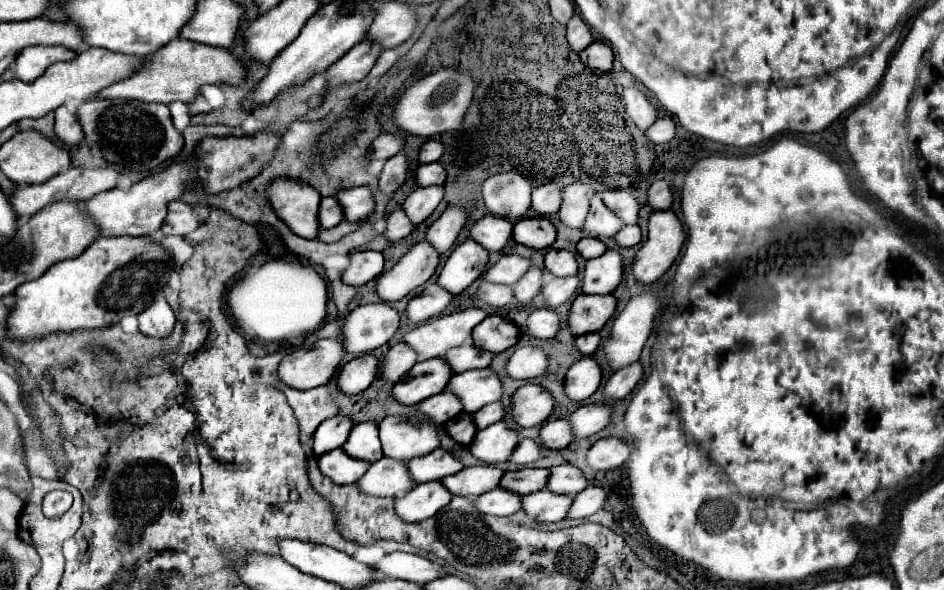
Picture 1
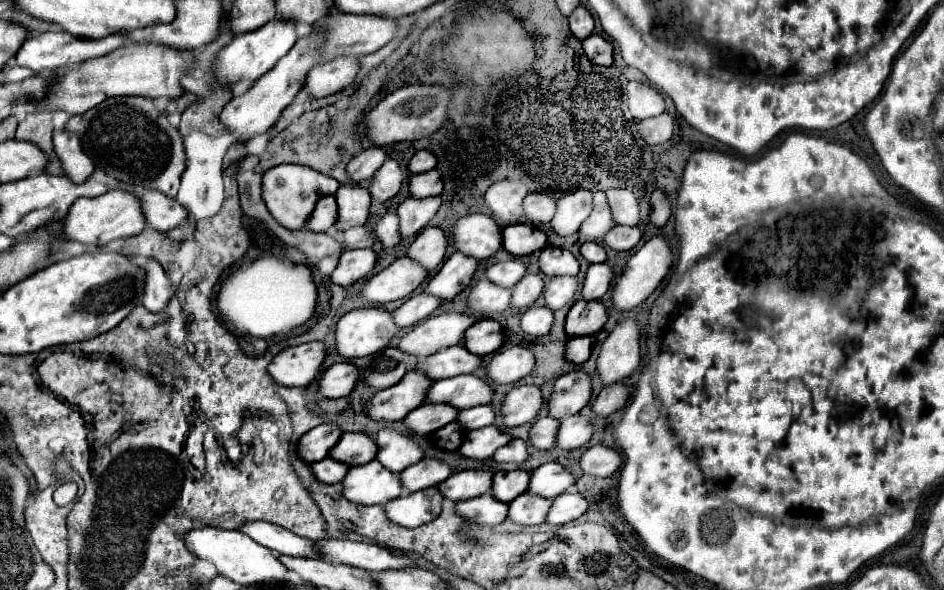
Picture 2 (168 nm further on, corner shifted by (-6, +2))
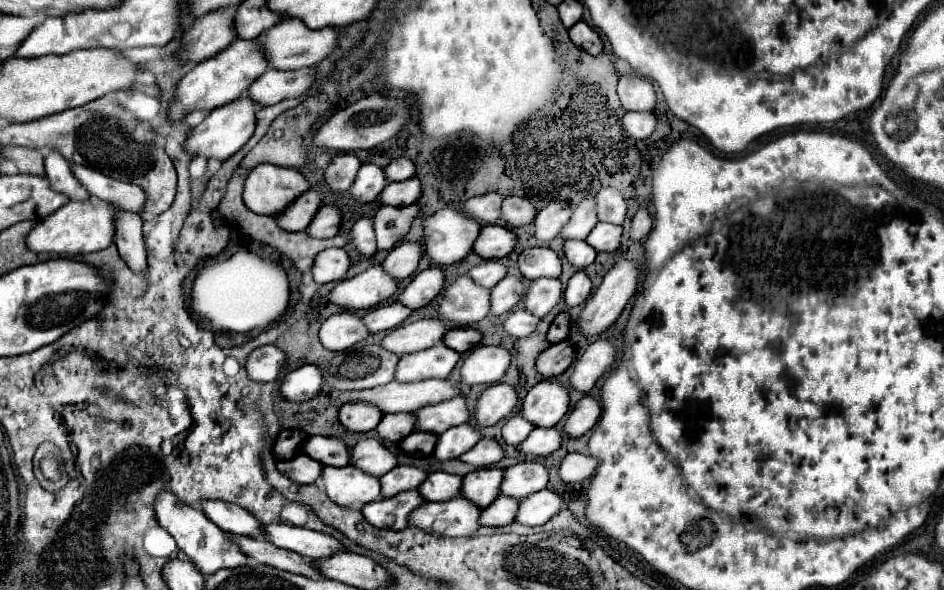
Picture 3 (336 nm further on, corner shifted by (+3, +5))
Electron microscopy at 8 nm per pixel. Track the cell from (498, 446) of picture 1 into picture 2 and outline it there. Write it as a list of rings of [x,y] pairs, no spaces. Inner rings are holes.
[[[489,425],[475,431],[465,431],[463,443],[459,445],[459,453],[469,459],[485,461],[485,459],[491,459],[495,449],[507,445],[509,441],[511,437],[507,433],[501,433],[495,425]]]

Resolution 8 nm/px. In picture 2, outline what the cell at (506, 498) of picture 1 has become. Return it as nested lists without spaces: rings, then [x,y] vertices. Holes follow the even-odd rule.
[[[481,495],[475,499],[459,501],[455,505],[455,513],[475,525],[493,527],[507,519],[507,507],[509,505],[505,505],[505,503],[495,503],[495,499],[491,499],[491,495]]]

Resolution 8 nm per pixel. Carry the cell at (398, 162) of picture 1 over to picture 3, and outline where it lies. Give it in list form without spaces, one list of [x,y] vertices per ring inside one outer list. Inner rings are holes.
[[[362,164],[362,168],[356,174],[356,180],[350,188],[350,194],[360,202],[374,202],[386,184],[388,184],[388,180],[380,166]]]

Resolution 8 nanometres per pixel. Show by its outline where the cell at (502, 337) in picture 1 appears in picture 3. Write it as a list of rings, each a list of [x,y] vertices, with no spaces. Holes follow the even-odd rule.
[[[452,328],[446,332],[444,336],[444,344],[456,352],[468,352],[472,350],[476,344],[480,344],[482,340],[482,332],[478,332],[476,328]]]

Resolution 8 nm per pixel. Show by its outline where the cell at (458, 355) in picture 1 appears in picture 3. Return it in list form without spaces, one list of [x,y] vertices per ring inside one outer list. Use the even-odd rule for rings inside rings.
[[[438,344],[422,352],[402,356],[396,368],[396,378],[400,382],[446,378],[458,360],[460,360],[458,352],[454,352],[452,348],[446,348],[446,344]]]

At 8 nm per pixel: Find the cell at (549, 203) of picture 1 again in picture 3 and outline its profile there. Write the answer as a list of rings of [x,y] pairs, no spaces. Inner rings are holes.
[[[508,196],[502,204],[502,220],[510,228],[518,228],[524,224],[530,224],[536,216],[536,208],[530,204],[530,200],[520,196]]]

